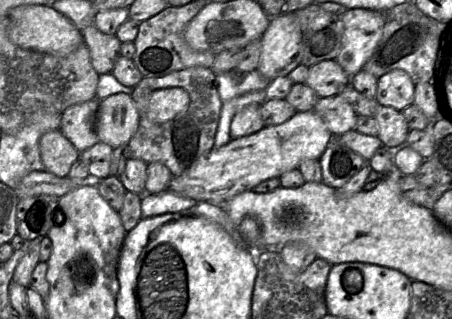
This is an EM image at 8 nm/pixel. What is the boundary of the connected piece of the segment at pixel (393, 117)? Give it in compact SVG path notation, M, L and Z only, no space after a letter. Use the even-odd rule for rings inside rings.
M379 105L374 118L378 124L378 137L382 146L391 149L405 146L410 128L401 111Z

